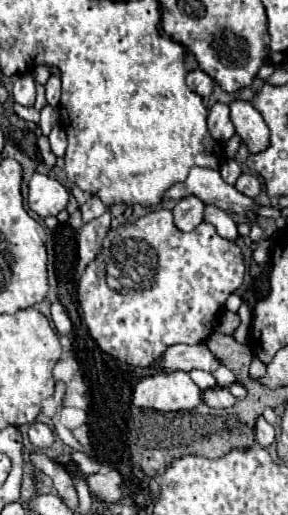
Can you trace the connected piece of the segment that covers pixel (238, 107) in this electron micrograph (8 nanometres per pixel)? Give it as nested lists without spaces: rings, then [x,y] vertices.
[[[231,102],[231,120],[235,124],[237,134],[247,146],[249,154],[259,154],[269,148],[269,126],[261,118],[261,114],[249,102]]]

